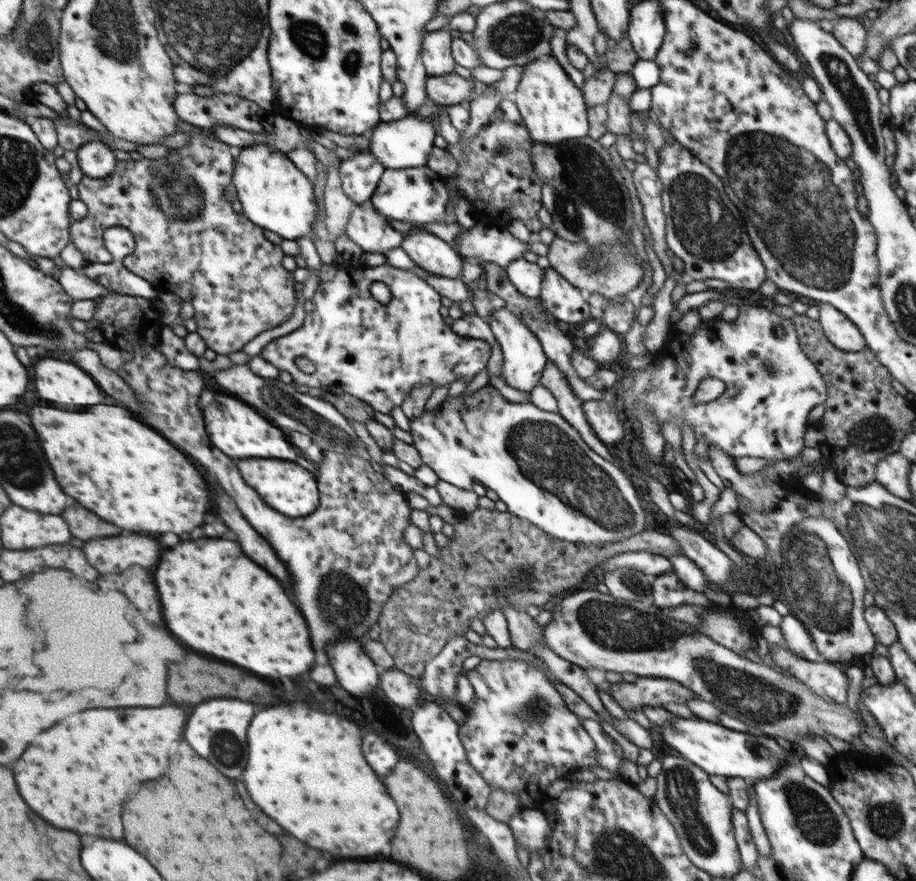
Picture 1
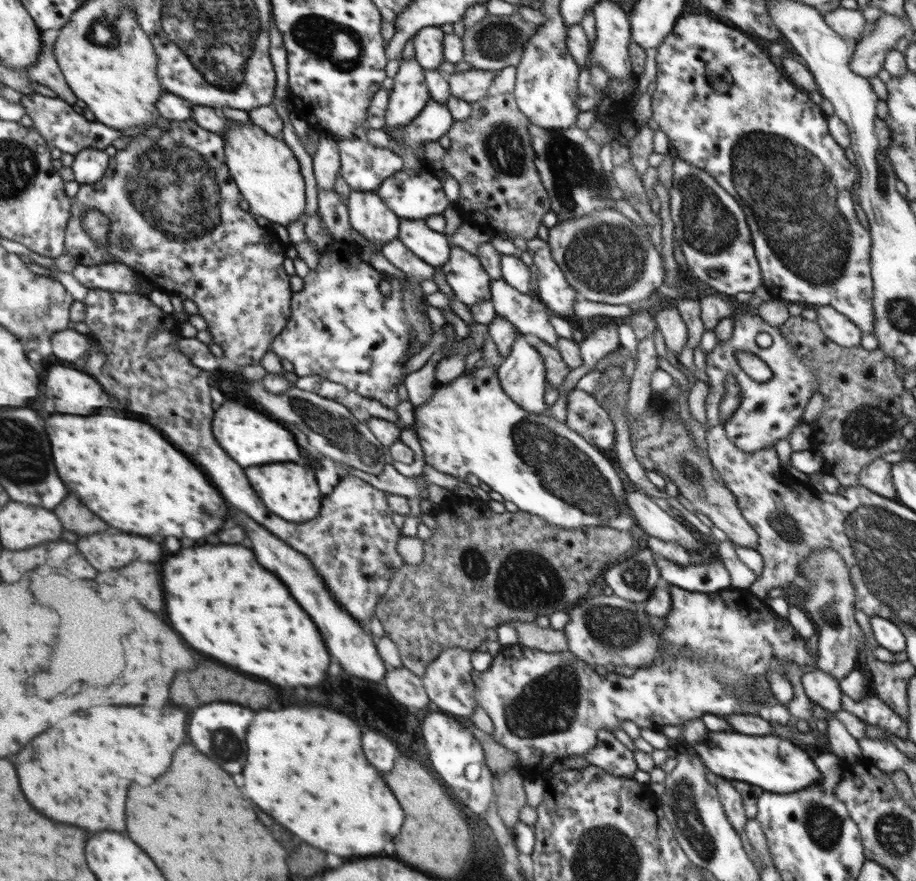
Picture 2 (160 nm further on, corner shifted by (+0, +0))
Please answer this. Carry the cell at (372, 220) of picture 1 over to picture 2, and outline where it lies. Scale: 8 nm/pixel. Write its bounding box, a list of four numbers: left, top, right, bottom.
[347,192,399,246]

